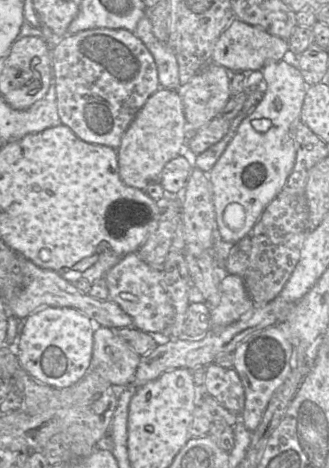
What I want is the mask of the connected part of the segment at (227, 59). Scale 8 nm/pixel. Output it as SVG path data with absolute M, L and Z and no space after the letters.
M234 18L220 35L211 61L225 67L230 73L255 71L262 70L268 62L282 60L288 50L288 40L271 35L261 27L252 26Z

